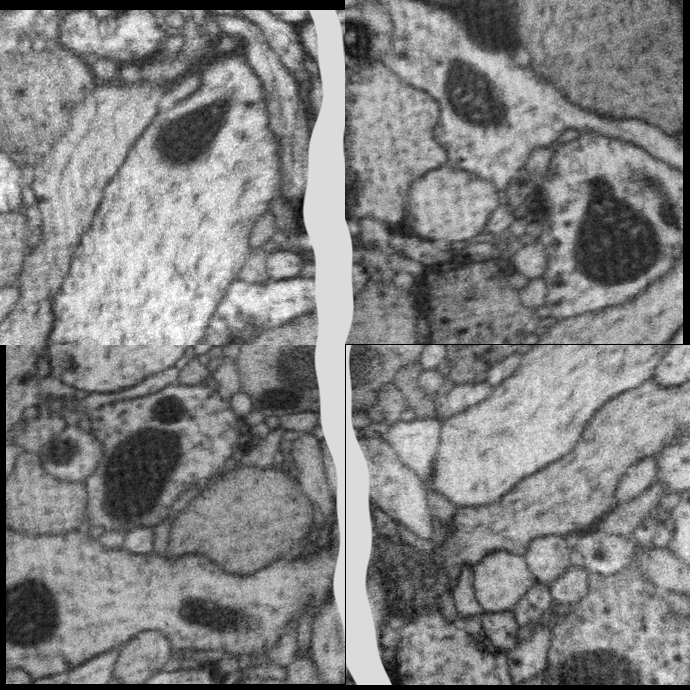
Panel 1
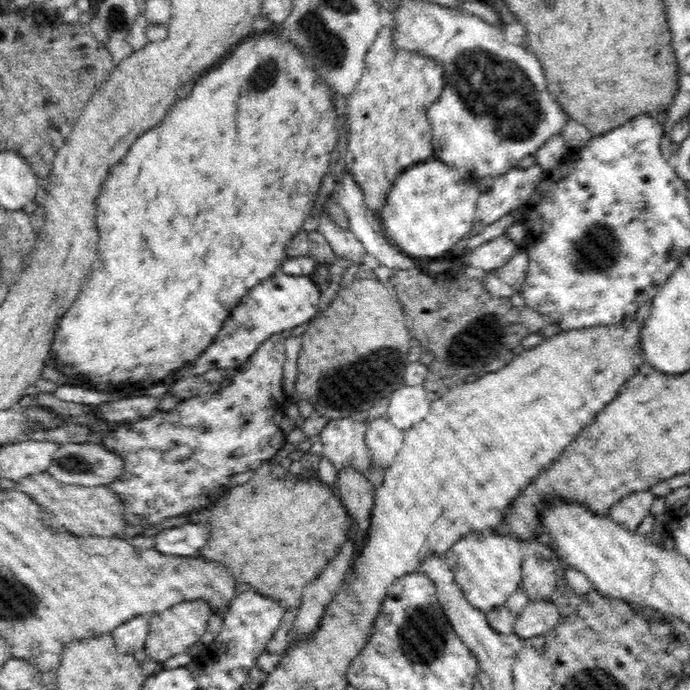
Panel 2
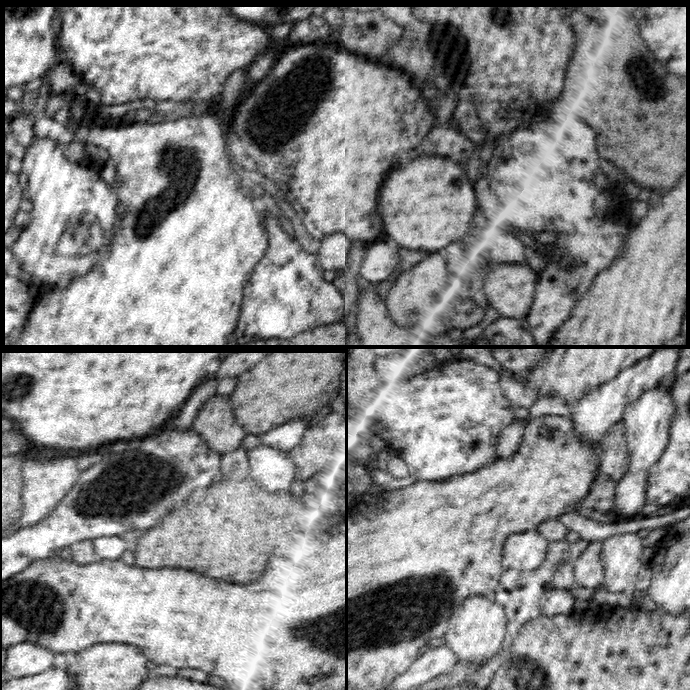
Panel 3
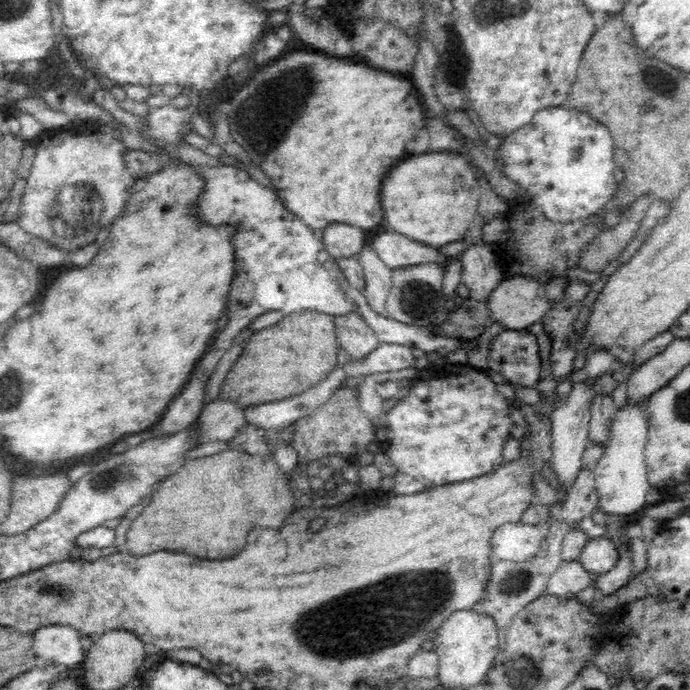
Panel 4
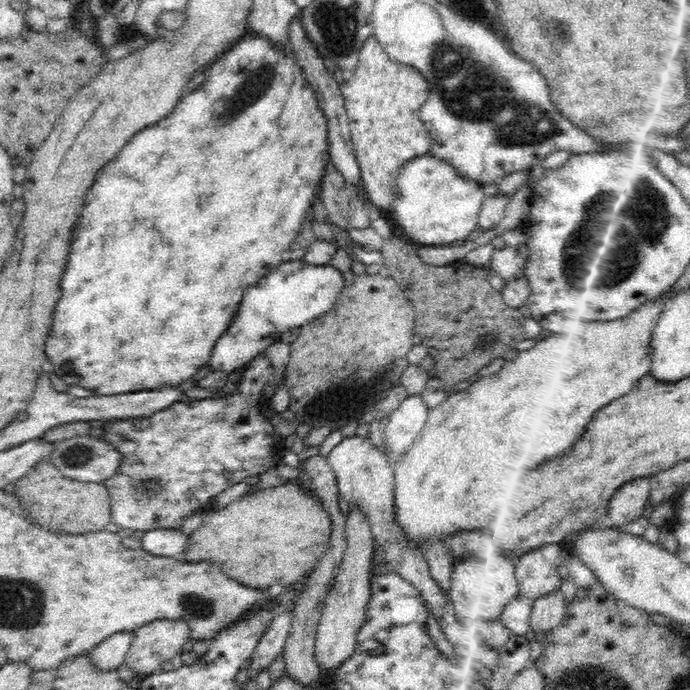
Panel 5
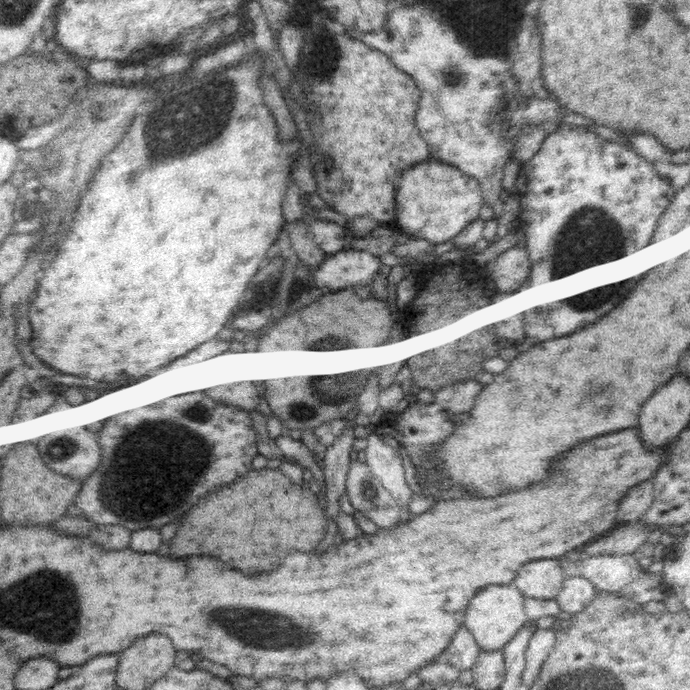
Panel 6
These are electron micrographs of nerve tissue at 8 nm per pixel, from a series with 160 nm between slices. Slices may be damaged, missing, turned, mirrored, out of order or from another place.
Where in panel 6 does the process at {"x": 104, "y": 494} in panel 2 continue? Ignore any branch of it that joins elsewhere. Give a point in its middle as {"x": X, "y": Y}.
{"x": 30, "y": 491}

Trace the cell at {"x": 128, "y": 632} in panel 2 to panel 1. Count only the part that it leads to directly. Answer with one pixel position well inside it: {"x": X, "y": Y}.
{"x": 93, "y": 677}

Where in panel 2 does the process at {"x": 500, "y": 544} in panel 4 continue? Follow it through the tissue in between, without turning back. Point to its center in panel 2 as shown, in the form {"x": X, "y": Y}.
{"x": 539, "y": 577}

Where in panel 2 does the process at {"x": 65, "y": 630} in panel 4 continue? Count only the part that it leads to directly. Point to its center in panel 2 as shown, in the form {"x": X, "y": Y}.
{"x": 17, "y": 675}

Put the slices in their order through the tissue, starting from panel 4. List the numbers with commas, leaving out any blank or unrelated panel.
4, 3, 6, 1, 5, 2

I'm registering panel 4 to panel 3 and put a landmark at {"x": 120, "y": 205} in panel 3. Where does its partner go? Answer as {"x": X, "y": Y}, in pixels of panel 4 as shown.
{"x": 117, "y": 184}

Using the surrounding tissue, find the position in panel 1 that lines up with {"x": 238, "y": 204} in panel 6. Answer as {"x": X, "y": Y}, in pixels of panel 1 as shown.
{"x": 203, "y": 237}

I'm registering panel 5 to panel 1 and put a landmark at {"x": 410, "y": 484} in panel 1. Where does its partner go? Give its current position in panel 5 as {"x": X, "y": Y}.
{"x": 389, "y": 492}

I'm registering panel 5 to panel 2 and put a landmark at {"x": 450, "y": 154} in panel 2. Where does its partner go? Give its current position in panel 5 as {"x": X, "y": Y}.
{"x": 453, "y": 154}

